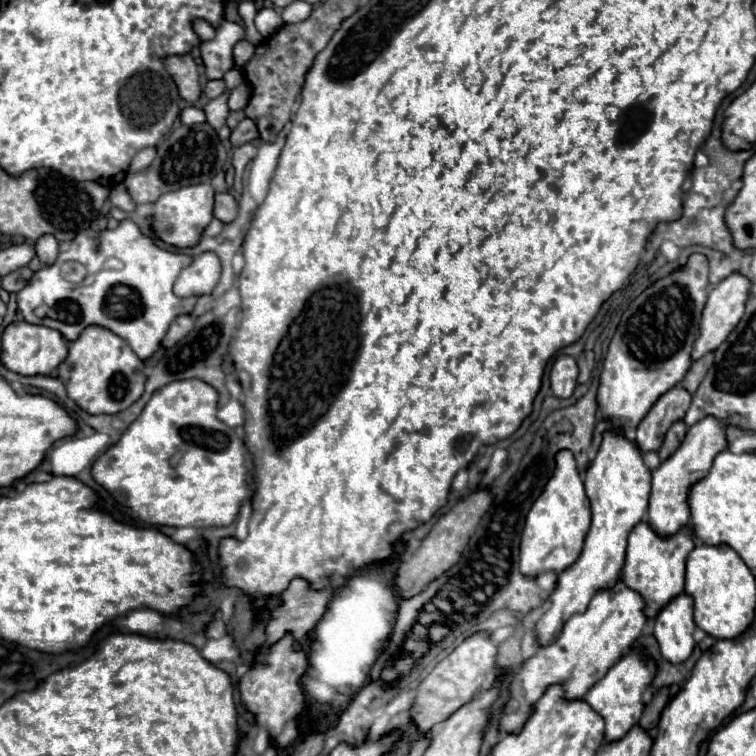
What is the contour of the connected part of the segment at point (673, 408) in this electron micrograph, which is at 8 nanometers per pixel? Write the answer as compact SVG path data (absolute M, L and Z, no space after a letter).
M676 385L654 403L654 407L636 427L634 441L640 453L650 453L660 449L668 427L684 417L686 409L690 407L690 401L692 395L686 389L680 389L680 385Z

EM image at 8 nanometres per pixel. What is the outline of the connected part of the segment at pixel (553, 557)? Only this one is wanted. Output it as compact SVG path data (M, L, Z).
M564 451L556 457L556 473L550 477L544 493L534 501L522 541L520 541L520 573L524 577L538 577L542 573L560 575L580 557L584 537L590 529L590 501L584 493L584 483L576 469L572 453Z

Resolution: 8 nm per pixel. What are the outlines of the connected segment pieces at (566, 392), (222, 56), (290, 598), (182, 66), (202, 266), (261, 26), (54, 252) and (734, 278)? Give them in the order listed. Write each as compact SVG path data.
M560 355L550 371L550 385L556 397L570 397L574 393L578 379L578 365L576 359L570 355Z
M222 19L216 29L216 37L210 41L202 41L200 55L208 79L222 79L224 73L234 67L232 49L240 39L244 39L244 27Z
M292 581L292 585L284 591L282 595L282 603L280 607L274 611L272 619L268 621L266 625L266 643L264 643L264 651L268 651L272 645L276 645L286 633L292 633L294 637L294 643L292 643L292 649L298 651L302 645L300 641L308 637L308 633L316 627L316 623L320 621L320 617L324 615L324 609L328 605L332 597L332 591L330 589L324 589L324 591L316 591L316 589L308 589L308 583L306 581Z
M168 55L164 57L164 67L178 85L180 97L188 103L194 103L200 97L200 83L198 83L198 69L194 59L186 55Z
M202 253L180 271L174 283L174 293L178 297L200 297L210 295L220 279L220 259L214 253Z
M266 7L257 10L256 27L264 37L270 37L272 33L276 33L276 29L280 29L280 25L284 25L284 21L276 11L266 9Z
M40 237L36 241L36 257L44 267L52 265L58 257L58 241L54 237Z
M734 273L734 275L726 277L724 281L720 281L710 291L706 305L704 305L704 311L702 311L702 319L700 319L700 333L698 333L698 339L692 345L692 355L690 355L692 361L698 361L702 355L714 351L724 341L724 337L728 337L728 333L732 333L732 329L738 325L740 317L744 315L744 305L746 305L750 287L752 285L744 275Z

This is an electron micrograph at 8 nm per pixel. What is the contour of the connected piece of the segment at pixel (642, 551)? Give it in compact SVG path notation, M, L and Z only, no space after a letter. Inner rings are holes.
M640 523L632 529L628 537L622 581L632 591L640 593L640 597L644 599L644 615L648 619L654 619L664 605L668 605L674 597L678 597L684 591L684 561L692 549L694 541L692 541L692 531L688 527L680 529L676 535L666 539L658 537L648 527L648 523Z

